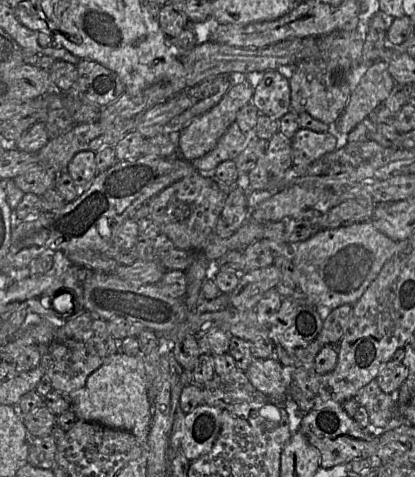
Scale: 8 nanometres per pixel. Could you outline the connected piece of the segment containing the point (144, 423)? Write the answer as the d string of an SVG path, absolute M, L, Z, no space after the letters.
M116 352L91 373L85 386L72 397L71 409L79 420L98 423L132 433L146 448L152 423L152 404L148 397L147 375L142 359Z

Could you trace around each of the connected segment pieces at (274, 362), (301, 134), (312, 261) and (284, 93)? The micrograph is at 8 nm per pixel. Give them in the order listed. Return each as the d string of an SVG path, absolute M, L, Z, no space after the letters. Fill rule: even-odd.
M275 357L253 358L245 373L251 384L260 392L273 399L285 399L287 397L283 366Z
M299 128L292 140L293 166L308 166L326 153L338 148L338 138L334 130L315 132Z
M363 221L333 229L323 229L293 247L293 264L296 270L297 289L312 300L312 306L323 320L332 310L342 305L353 305L362 296L382 267L397 250L398 242L379 230L371 221Z
M278 70L246 75L253 86L252 101L260 114L280 120L291 110L289 79Z

